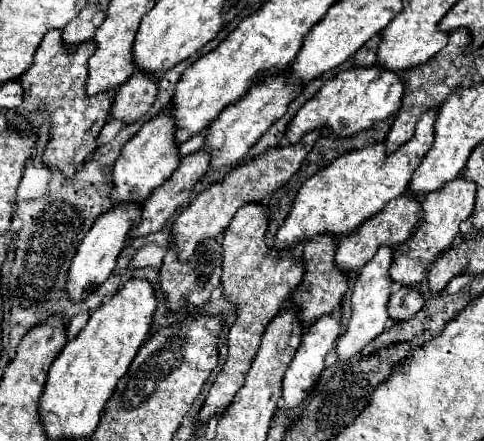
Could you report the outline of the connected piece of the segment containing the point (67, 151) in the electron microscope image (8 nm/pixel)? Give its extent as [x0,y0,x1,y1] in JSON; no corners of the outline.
[17,29,113,177]

